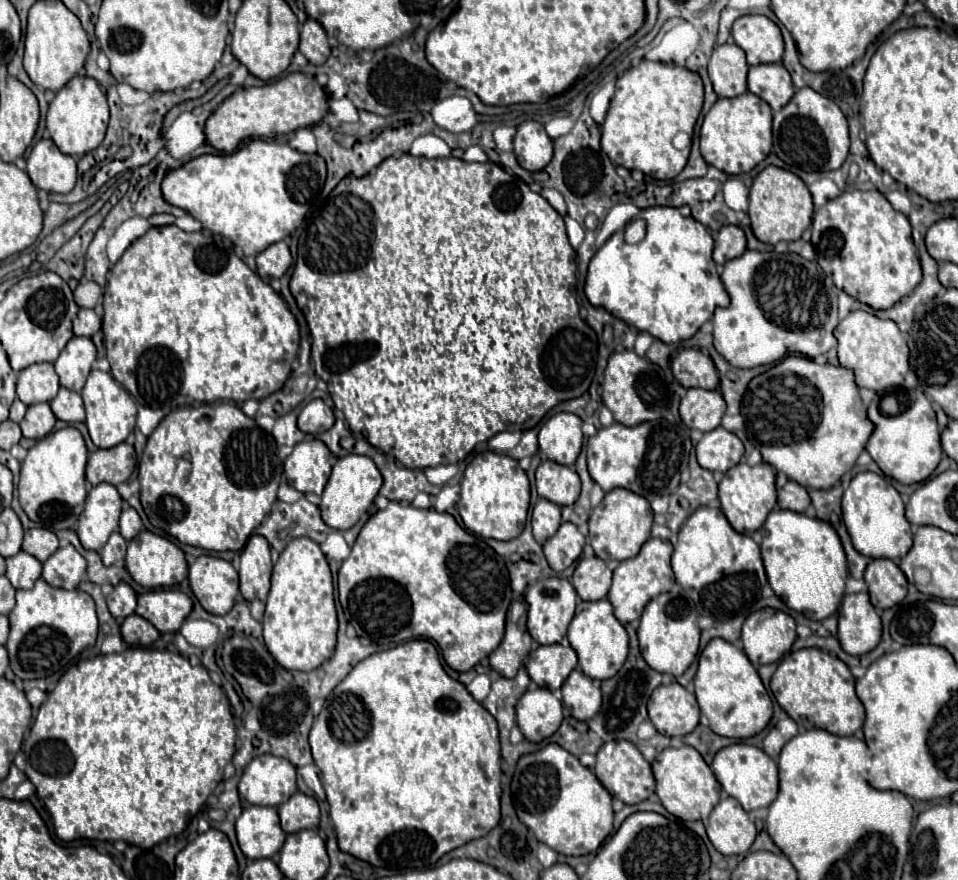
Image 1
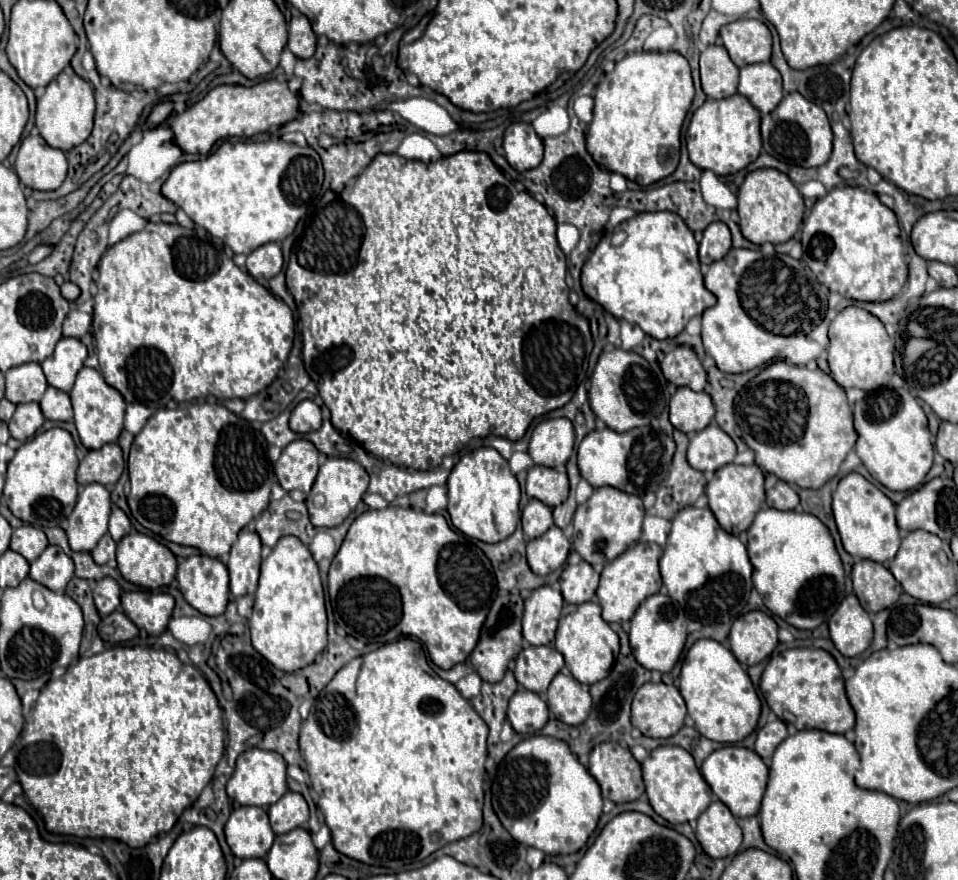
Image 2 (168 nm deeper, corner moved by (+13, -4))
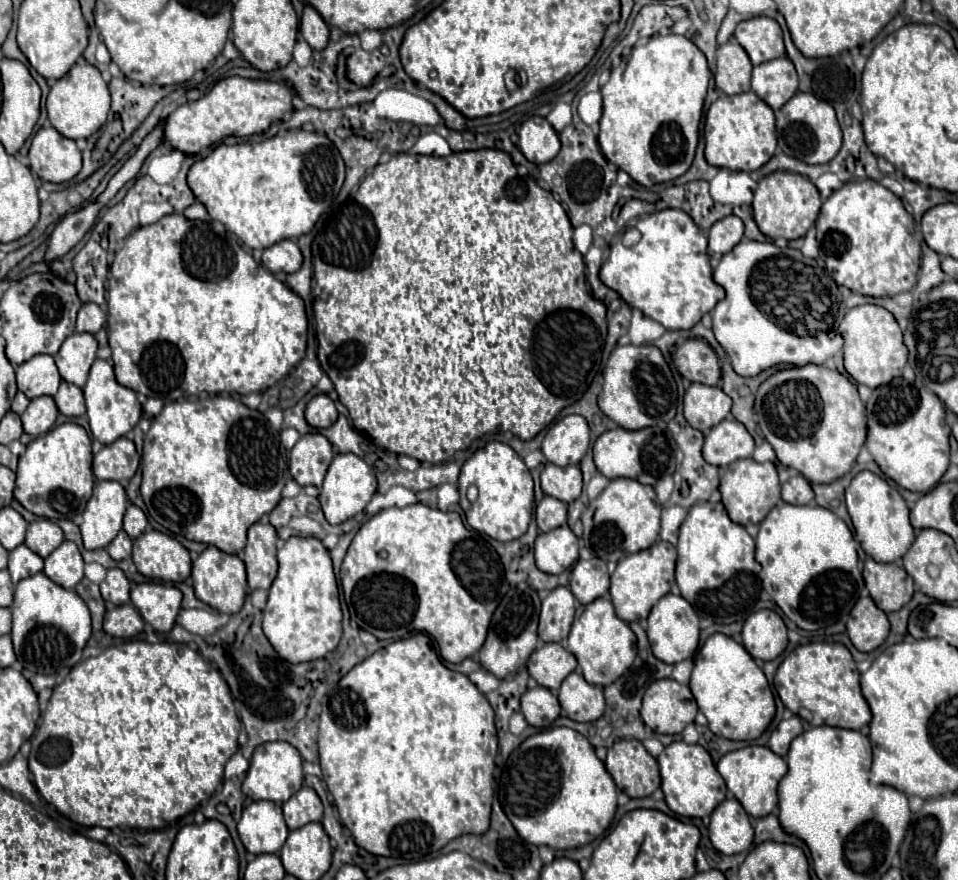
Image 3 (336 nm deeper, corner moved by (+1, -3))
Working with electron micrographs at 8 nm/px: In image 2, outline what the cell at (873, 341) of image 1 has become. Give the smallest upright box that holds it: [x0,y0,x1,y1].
[828,306,894,388]

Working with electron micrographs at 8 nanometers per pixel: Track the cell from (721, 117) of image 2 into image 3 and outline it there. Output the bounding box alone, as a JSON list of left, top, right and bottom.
[704,91,776,171]

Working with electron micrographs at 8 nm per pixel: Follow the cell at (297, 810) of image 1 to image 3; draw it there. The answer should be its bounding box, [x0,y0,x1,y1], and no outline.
[282,787,322,829]

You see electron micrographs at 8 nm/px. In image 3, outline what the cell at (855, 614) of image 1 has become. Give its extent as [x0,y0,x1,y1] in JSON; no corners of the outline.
[846,595,890,651]

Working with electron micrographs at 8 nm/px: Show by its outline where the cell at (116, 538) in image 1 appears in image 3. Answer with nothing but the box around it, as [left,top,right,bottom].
[106,531,132,561]

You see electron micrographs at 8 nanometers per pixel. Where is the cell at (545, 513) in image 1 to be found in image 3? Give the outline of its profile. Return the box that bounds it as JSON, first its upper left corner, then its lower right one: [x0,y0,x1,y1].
[536,495,566,533]

